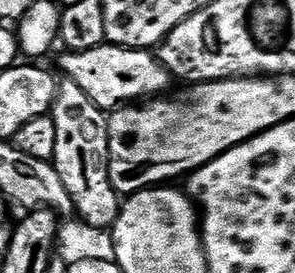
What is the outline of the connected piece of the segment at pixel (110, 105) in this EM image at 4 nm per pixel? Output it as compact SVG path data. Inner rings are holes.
M107 43L92 47L90 51L66 51L63 54L62 69L66 72L63 74L104 111L113 111L143 99L157 98L157 93L164 92L172 84L170 73L159 63L157 56L144 49L125 49Z

